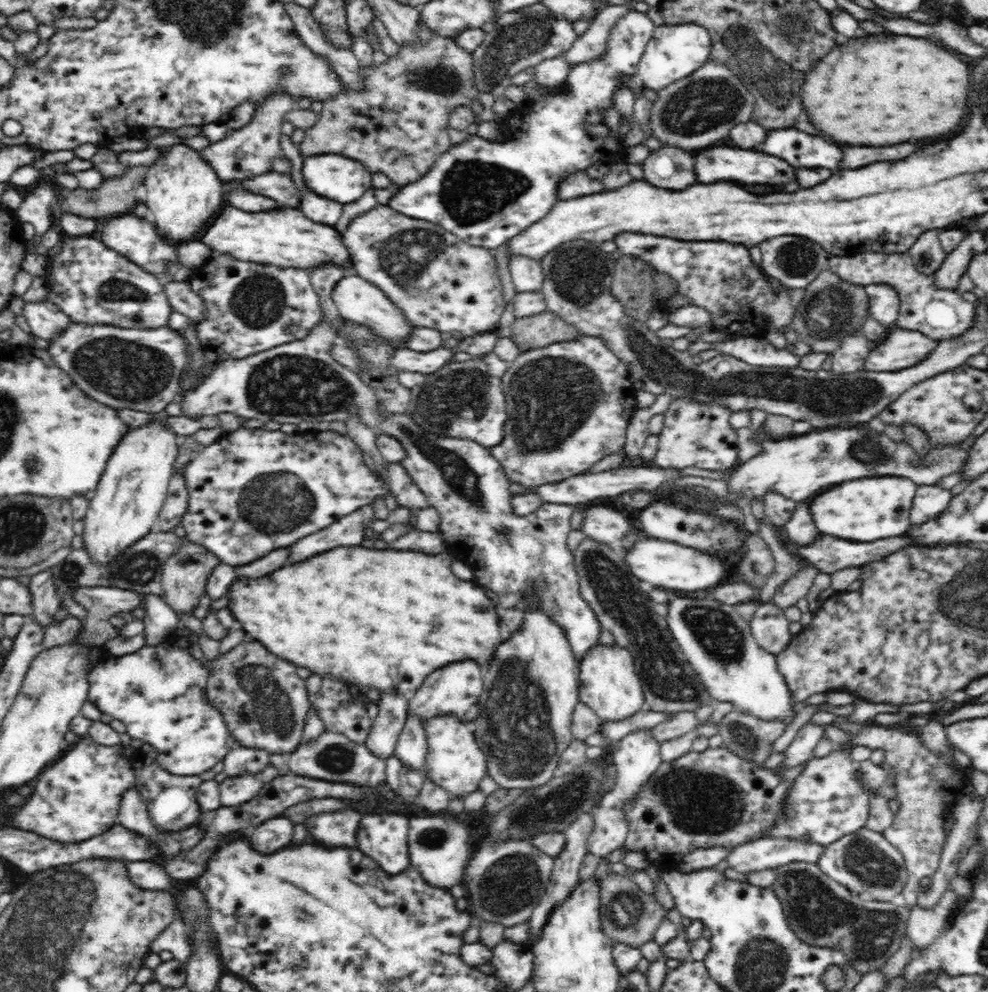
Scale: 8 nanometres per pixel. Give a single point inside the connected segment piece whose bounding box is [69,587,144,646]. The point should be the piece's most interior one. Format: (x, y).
(101, 603)

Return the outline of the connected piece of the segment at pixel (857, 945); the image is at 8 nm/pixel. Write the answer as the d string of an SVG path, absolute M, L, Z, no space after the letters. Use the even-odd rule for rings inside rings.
M788 862L775 869L776 877L771 885L772 890L781 901L789 926L802 942L818 948L841 950L853 963L852 967L860 973L860 976L883 969L888 958L892 958L900 950L909 922L906 905L896 906L890 902L868 901L866 898L861 898L826 876L818 864L811 862Z

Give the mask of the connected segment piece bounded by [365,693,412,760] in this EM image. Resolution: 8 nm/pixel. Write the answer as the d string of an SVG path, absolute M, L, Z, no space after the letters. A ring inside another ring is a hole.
M382 693L378 704L378 716L365 742L366 748L378 758L390 758L395 754L398 737L406 722L407 706L411 695Z

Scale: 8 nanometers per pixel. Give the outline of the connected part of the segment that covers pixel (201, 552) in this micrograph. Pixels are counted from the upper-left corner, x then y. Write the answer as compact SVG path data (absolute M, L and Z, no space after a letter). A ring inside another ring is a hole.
M185 537L182 538L183 548L177 554L171 555L163 565L162 572L162 591L161 597L164 602L172 608L176 614L192 612L198 608L200 598L205 595L208 578L213 574L221 562L214 554L206 548L190 542Z

